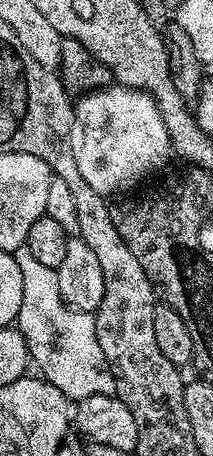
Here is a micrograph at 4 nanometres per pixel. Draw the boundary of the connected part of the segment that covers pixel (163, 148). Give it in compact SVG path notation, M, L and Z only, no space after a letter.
M110 86L82 95L73 110L69 141L79 174L83 174L91 190L106 198L132 189L146 178L160 173L170 163L167 126L154 100L138 88Z

